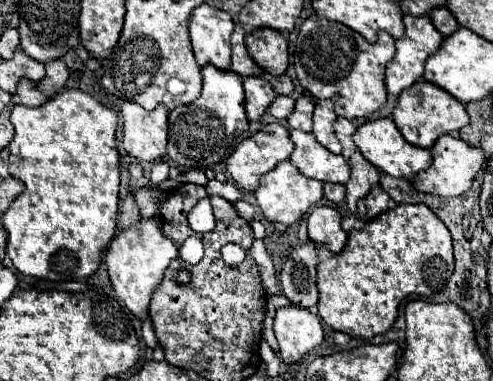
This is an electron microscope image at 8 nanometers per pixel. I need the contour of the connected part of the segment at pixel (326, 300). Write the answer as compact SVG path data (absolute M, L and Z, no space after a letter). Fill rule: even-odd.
M400 204L398 208L394 210L388 210L388 212L382 212L378 214L376 218L368 220L364 228L360 230L352 230L348 232L348 244L344 246L342 252L338 254L332 254L328 252L324 246L318 246L318 292L320 292L320 298L318 298L318 316L334 330L338 332L346 332L346 334L352 334L352 338L372 338L376 334L384 334L386 330L392 328L392 324L396 322L396 316L398 316L398 306L400 302L410 296L410 294L420 294L420 296L432 296L434 292L440 292L448 278L452 276L454 272L454 256L452 256L452 236L446 228L446 224L426 206L426 204Z

